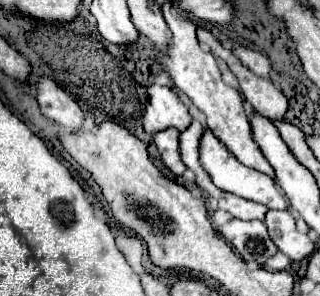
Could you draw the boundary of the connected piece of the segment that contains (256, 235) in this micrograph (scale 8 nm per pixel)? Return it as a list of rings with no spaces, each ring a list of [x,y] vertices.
[[[233,218],[219,226],[217,232],[235,248],[235,252],[253,266],[263,266],[277,248],[267,234],[267,226],[261,220],[239,220]]]

